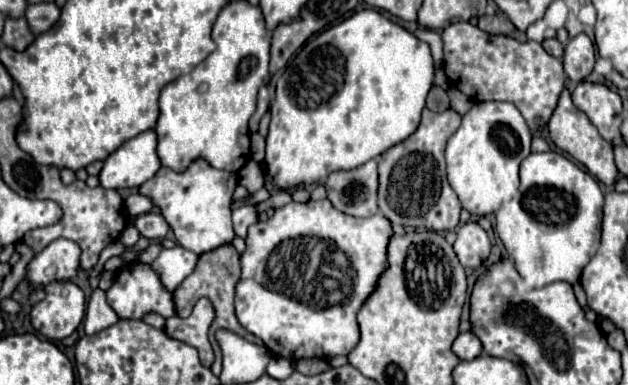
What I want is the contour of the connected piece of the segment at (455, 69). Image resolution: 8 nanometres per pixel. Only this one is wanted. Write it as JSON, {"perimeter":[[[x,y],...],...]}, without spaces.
{"perimeter":[[[458,22],[442,32],[444,40],[444,72],[454,88],[474,102],[500,100],[512,102],[524,116],[532,132],[542,130],[564,88],[566,74],[562,62],[552,58],[538,42],[518,42],[508,36],[492,36],[470,22]]]}

